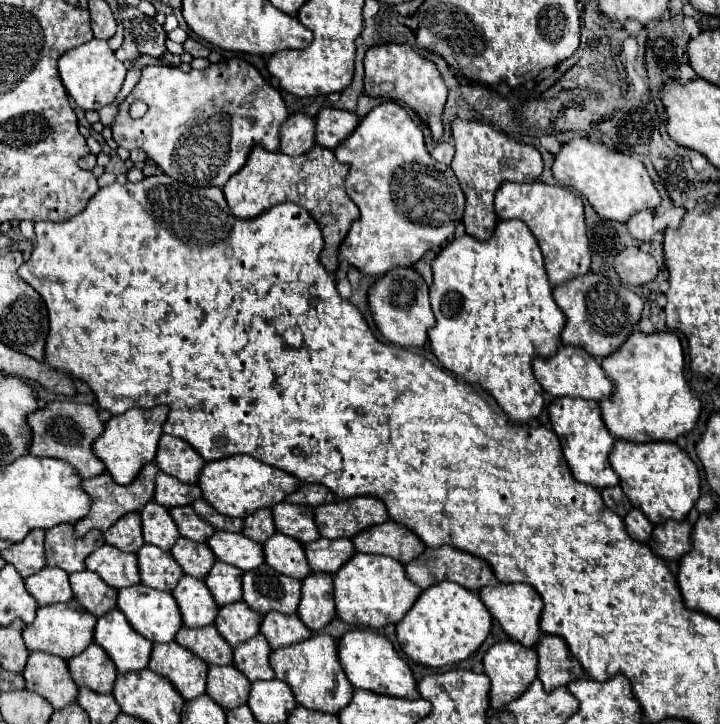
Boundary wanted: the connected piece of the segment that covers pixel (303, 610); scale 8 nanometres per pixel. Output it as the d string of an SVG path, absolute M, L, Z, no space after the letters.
M310 574L302 580L302 600L298 606L300 620L312 630L322 630L334 618L334 594L330 574Z

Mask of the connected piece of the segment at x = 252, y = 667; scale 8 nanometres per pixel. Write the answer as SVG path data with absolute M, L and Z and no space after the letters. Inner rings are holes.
M262 634L254 636L252 640L246 640L244 644L238 644L234 648L234 666L250 680L272 680L274 670L268 664L270 646Z

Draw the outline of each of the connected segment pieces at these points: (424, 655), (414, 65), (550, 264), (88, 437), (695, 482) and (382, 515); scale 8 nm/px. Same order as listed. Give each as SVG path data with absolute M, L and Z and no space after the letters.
M438 582L422 590L416 604L396 624L396 636L402 652L424 666L448 666L466 660L490 634L492 616L476 592L454 582Z
M382 44L372 46L364 58L366 86L364 94L372 98L388 98L410 106L424 124L428 124L434 142L442 138L442 112L446 104L446 84L434 62L416 54L408 44Z
M504 182L494 198L498 220L522 220L538 240L544 254L546 274L552 286L560 286L590 270L590 246L584 224L582 200L562 186L548 186L544 182Z
M66 400L50 402L28 416L28 426L32 430L32 456L64 460L72 468L76 468L80 478L94 478L104 472L104 464L100 464L100 460L92 452L92 442L104 432L104 424L98 420L98 414L90 404Z
M616 440L610 452L612 470L620 478L620 486L634 508L640 508L644 516L656 526L664 520L684 520L700 498L700 476L696 464L684 450L672 444L632 444Z
M356 496L350 500L336 500L314 510L314 520L322 538L352 538L370 524L388 520L386 506L372 496Z

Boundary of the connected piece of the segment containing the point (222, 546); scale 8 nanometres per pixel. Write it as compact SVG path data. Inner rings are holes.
M214 532L208 538L208 546L212 548L216 560L232 564L240 570L252 570L264 562L262 546L242 534Z

